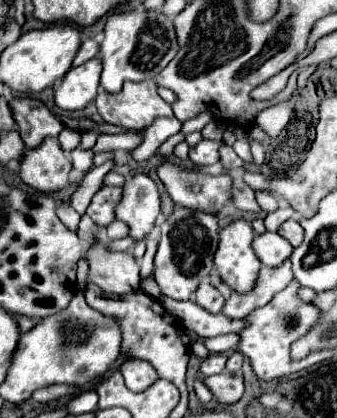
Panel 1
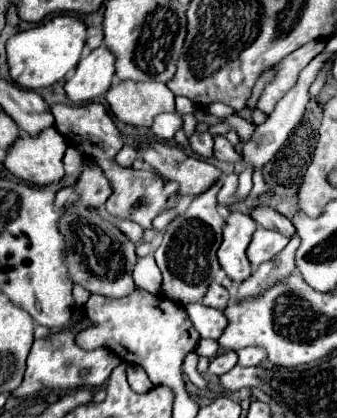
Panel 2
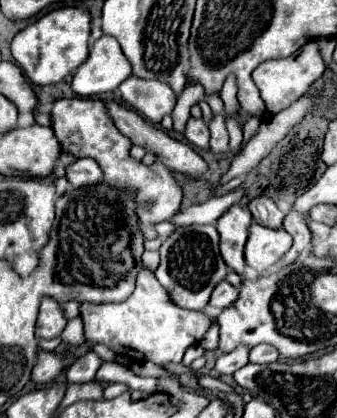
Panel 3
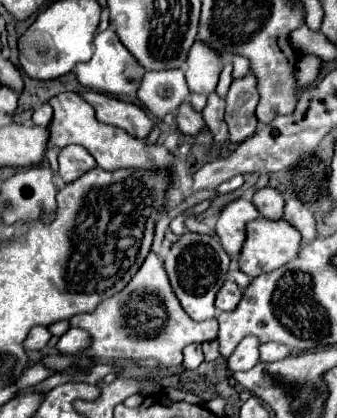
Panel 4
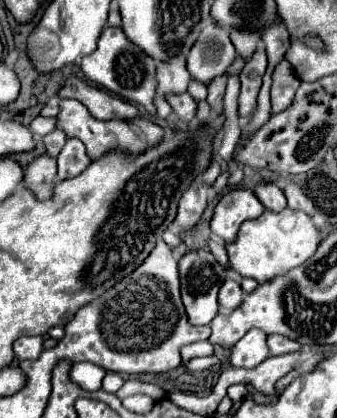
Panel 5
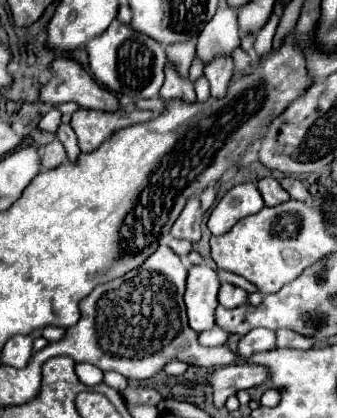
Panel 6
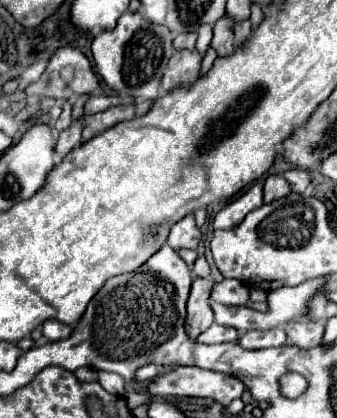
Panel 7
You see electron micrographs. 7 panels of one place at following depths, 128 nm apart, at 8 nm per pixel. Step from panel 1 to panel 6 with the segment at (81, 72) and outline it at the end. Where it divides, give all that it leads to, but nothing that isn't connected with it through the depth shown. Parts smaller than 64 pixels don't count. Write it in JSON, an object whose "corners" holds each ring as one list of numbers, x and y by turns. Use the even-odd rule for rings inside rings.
{"corners":[[114,20,104,34,92,38,86,44,86,50,90,56,90,72,94,74,96,82,108,90,126,94,130,98,154,98,162,88,166,50,164,44,150,38,148,34,136,32,128,24]]}

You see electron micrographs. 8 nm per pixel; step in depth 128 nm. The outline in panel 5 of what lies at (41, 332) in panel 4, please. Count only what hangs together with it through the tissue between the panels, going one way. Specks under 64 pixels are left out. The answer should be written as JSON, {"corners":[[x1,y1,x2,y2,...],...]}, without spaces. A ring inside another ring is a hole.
{"corners":[[20,336,14,342,14,354,18,360,36,360,42,350,42,336]]}

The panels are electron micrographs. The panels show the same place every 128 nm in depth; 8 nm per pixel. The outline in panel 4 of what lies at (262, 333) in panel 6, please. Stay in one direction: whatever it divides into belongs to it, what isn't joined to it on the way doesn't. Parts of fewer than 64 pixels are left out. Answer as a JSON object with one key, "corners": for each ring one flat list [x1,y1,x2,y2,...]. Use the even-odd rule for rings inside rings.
{"corners":[[246,336,228,358,228,368,232,372,252,370,260,360,260,340,256,336]]}

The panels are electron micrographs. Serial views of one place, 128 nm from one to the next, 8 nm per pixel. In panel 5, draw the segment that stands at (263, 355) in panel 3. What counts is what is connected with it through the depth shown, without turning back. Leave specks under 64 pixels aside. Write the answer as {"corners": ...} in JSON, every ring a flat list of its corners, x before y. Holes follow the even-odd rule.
{"corners":[[272,334,268,336,268,348,272,352,272,356,280,356,280,354,290,354,290,352,298,352,300,344,296,340,284,338,280,334]]}

